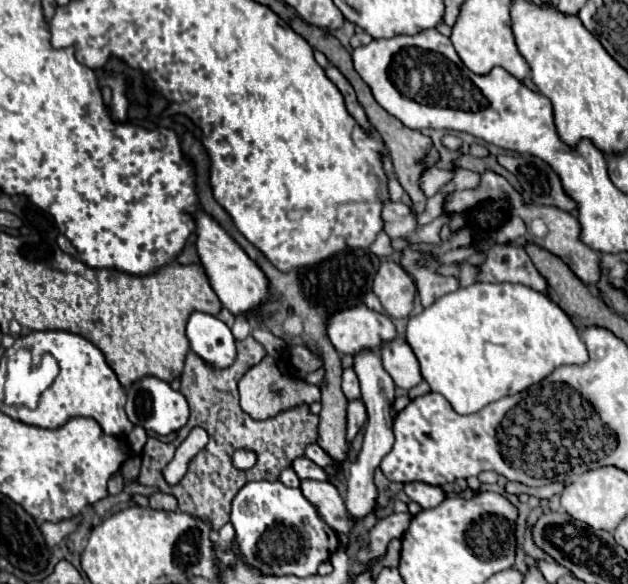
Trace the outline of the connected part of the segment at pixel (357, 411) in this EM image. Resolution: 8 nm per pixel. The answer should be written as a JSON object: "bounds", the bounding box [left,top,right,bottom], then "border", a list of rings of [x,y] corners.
{"bounds":[347,400,367,444],"border":[[[359,400],[349,402],[349,408],[347,408],[347,442],[349,444],[353,442],[353,438],[357,436],[357,432],[361,430],[365,420],[367,420],[365,406]]]}

